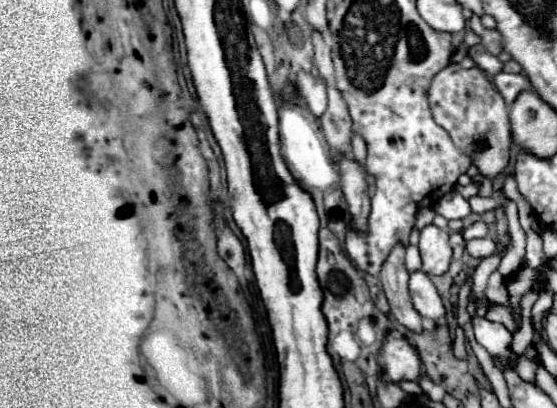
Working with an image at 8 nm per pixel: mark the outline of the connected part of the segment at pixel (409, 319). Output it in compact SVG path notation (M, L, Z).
M397 245L391 255L387 257L387 261L383 263L379 281L383 285L385 297L391 305L391 313L393 317L407 327L409 331L415 333L423 333L425 331L425 321L421 319L421 315L417 315L411 297L409 297L409 289L407 289L407 281L409 281L409 271L403 265L403 257L405 257L405 249L403 245Z

